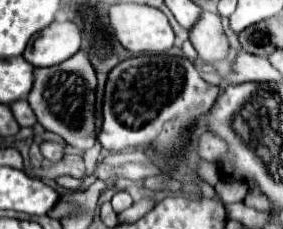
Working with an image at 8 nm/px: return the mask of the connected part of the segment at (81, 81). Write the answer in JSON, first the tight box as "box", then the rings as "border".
{"box":[28,51,96,151],"border":[[[78,51],[72,59],[46,69],[34,69],[34,87],[28,95],[28,103],[38,119],[38,123],[56,135],[60,135],[68,145],[82,151],[94,145],[94,103],[96,103],[96,75],[84,55]]]}

